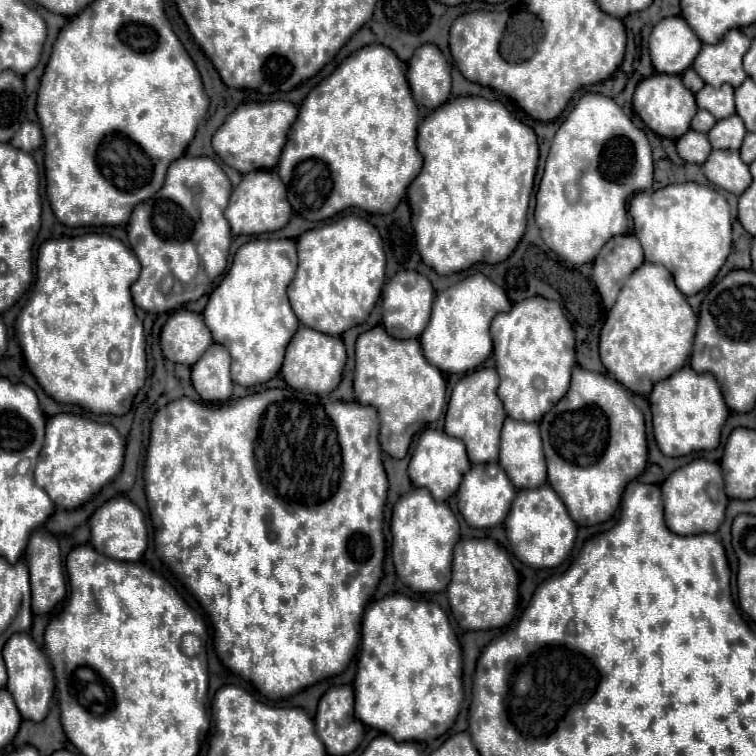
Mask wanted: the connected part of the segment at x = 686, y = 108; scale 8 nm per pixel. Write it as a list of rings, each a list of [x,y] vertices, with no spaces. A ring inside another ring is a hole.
[[[659,73],[645,77],[637,85],[633,95],[633,109],[651,131],[667,139],[679,139],[685,131],[689,131],[691,119],[697,113],[695,95],[683,85],[682,79],[677,75],[659,75]]]

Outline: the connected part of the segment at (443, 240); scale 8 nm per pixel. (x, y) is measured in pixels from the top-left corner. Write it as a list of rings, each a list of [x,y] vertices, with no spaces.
[[[453,97],[422,120],[417,147],[425,163],[417,179],[409,185],[407,195],[413,213],[411,225],[423,263],[439,275],[451,275],[475,263],[505,261],[515,251],[527,225],[527,209],[539,159],[533,129],[515,119],[499,101],[485,103],[481,97]]]

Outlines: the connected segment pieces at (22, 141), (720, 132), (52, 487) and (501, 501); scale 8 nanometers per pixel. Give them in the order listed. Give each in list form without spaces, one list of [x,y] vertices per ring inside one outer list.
[[[25,121],[21,125],[21,129],[15,133],[15,137],[11,139],[13,147],[17,147],[21,151],[27,151],[27,153],[31,153],[37,147],[41,147],[41,143],[43,143],[41,127],[37,123],[33,123],[33,121]]]
[[[731,115],[727,119],[721,119],[715,123],[715,127],[707,133],[713,149],[733,149],[737,151],[743,143],[747,129],[741,123],[739,115]]]
[[[59,413],[47,421],[45,445],[39,451],[35,465],[31,465],[29,459],[23,459],[17,463],[17,473],[25,475],[31,471],[31,479],[35,474],[35,483],[53,499],[54,513],[57,509],[77,509],[83,503],[87,503],[95,493],[99,493],[109,481],[113,481],[113,477],[123,467],[123,453],[125,453],[125,439],[119,435],[119,431],[113,425],[109,425],[109,423],[101,425],[101,423],[91,421],[90,418],[81,415]]]
[[[499,463],[471,465],[469,473],[463,477],[463,483],[456,494],[459,513],[467,521],[469,527],[485,529],[485,527],[503,525],[515,493],[517,493],[517,489],[513,487],[513,483],[509,481],[509,477],[505,475],[505,471],[501,469]]]

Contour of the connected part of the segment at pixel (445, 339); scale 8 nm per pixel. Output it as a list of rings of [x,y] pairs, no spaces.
[[[475,273],[451,285],[435,297],[429,325],[419,337],[425,359],[429,359],[429,363],[439,367],[443,373],[467,373],[477,369],[477,365],[481,365],[493,351],[489,323],[497,313],[509,309],[511,303],[505,291],[501,291],[501,287],[497,287],[483,273]]]

